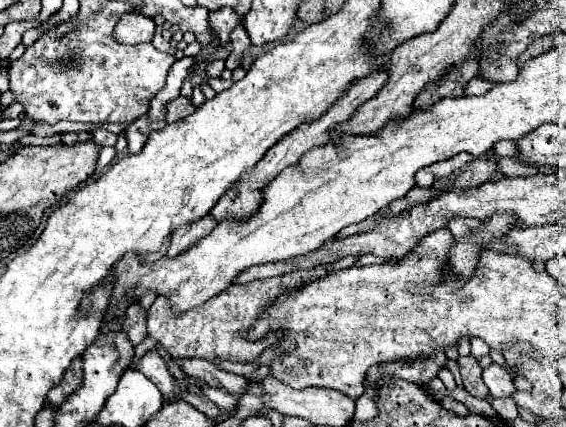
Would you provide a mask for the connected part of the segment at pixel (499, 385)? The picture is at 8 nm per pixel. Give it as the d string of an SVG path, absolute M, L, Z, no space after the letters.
M491 363L489 367L485 367L483 373L481 373L481 377L483 377L483 381L485 381L485 385L489 387L489 393L491 393L493 397L505 397L505 395L511 395L511 393L515 391L513 379L511 379L509 373L507 373L501 365L497 365L497 363Z

